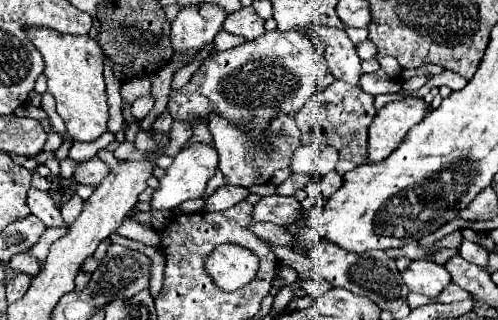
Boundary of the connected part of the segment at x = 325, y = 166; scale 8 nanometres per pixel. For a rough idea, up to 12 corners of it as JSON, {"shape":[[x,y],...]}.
{"shape":[[301,144],[291,170],[323,176],[339,154],[329,144]]}

